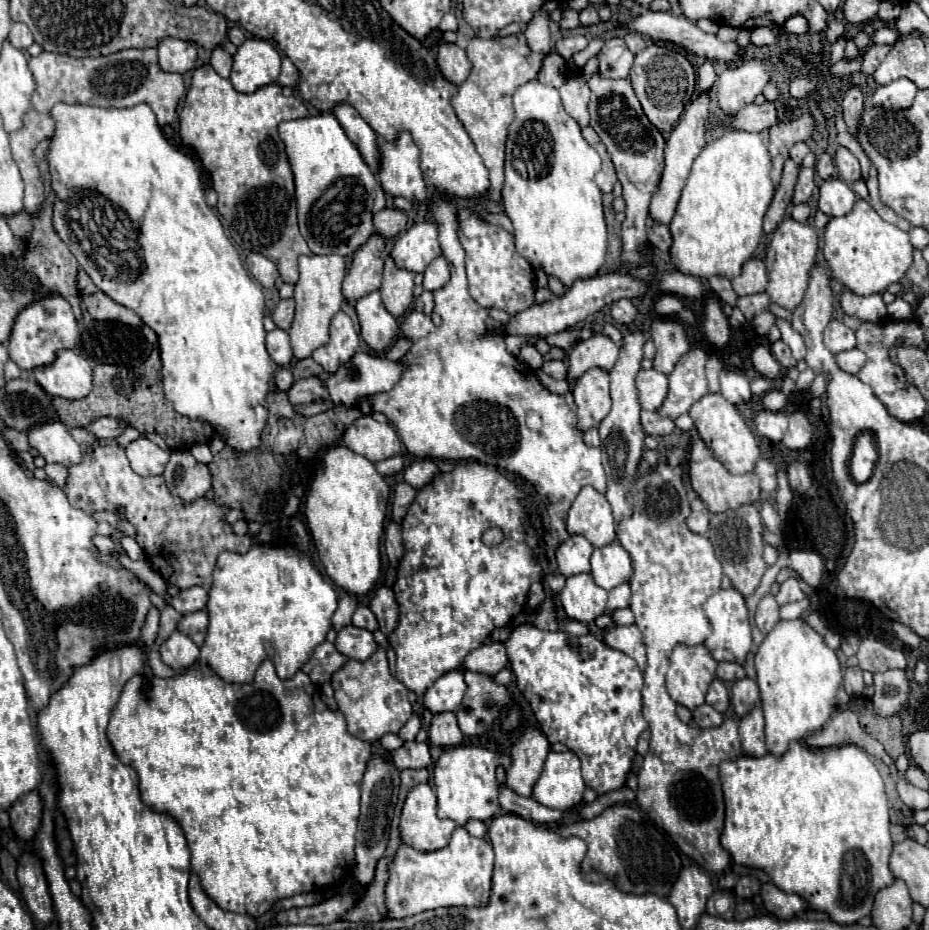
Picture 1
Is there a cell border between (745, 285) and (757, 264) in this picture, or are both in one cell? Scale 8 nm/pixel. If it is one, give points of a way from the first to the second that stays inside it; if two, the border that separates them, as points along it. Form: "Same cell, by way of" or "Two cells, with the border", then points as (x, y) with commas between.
Same cell, by way of (749, 274)

